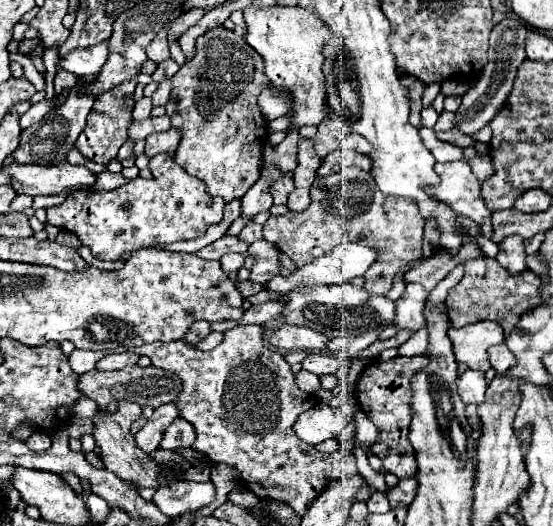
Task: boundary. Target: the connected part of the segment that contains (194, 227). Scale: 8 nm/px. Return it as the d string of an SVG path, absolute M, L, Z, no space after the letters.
M160 153L154 155L149 161L149 170L152 179L146 180L136 177L128 181L126 185L112 189L112 191L92 191L92 193L80 193L74 191L68 195L68 199L62 205L48 207L48 221L60 229L66 229L74 233L82 245L86 245L92 255L100 261L118 261L124 253L150 247L150 245L168 245L174 241L190 241L196 237L202 237L212 223L222 221L222 211L224 211L224 199L212 197L206 193L204 183L200 179L188 175L176 161L174 155Z

